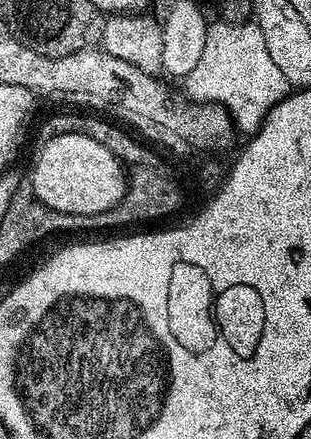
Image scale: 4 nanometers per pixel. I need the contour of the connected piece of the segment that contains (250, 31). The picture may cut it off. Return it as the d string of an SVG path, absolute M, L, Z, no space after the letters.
M216 19L209 22L202 56L184 78L184 84L187 98L225 107L235 126L246 135L257 132L267 114L290 93L287 78L269 56L264 33L254 21L228 23Z

